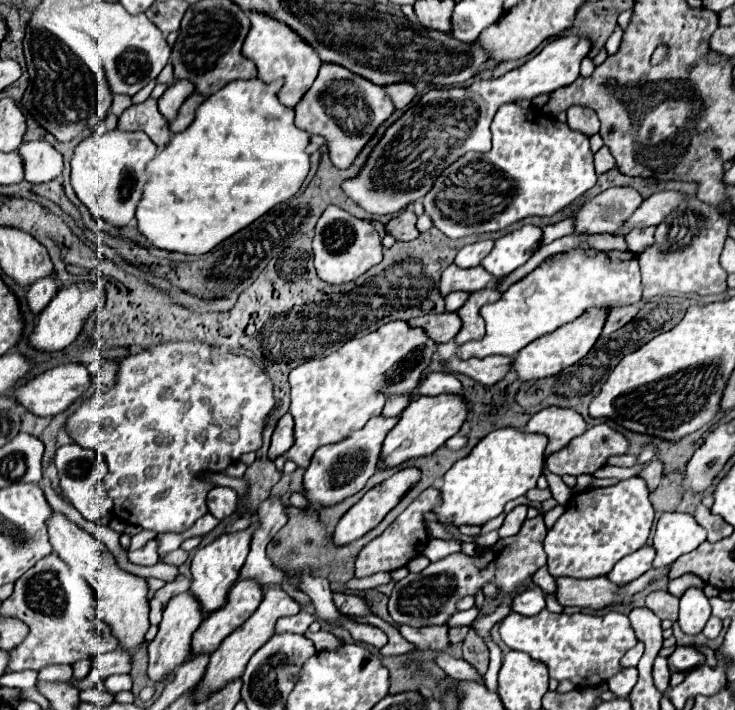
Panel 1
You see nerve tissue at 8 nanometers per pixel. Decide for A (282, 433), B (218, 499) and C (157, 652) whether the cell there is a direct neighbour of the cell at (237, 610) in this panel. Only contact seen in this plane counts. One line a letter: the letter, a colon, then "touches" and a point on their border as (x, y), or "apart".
A: apart
B: apart
C: touches (193, 634)

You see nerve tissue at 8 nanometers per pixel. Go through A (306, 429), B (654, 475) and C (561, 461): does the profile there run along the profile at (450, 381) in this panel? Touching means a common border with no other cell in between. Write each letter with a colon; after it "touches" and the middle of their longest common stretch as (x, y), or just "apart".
A: touches (418, 383)
B: apart
C: apart

